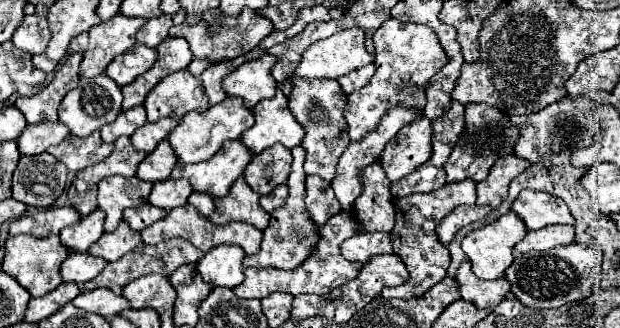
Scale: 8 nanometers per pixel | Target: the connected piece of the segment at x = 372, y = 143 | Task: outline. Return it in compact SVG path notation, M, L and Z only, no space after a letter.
M392 106L392 110L386 110L386 112L388 112L386 118L382 118L382 122L378 124L378 128L370 130L370 134L366 134L366 138L362 138L362 142L350 142L350 146L344 150L344 154L342 154L338 166L336 166L336 176L334 176L334 180L330 182L330 186L332 186L334 194L336 194L336 198L340 200L344 212L350 212L350 208L352 208L354 202L356 202L356 198L358 198L358 196L362 194L362 190L364 190L360 172L362 172L370 162L378 160L378 156L380 156L380 152L384 150L384 146L398 134L400 128L404 128L406 124L410 124L410 122L422 118L422 112L420 112L420 110L410 110L408 106Z

